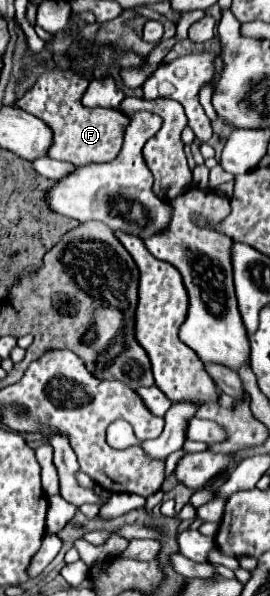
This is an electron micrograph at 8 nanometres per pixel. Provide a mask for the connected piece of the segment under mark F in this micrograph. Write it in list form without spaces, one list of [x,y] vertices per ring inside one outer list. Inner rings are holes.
[[[50,68],[42,72],[34,86],[16,102],[18,108],[34,114],[42,122],[46,122],[52,130],[50,158],[70,162],[70,164],[88,164],[88,162],[112,162],[120,148],[128,118],[124,112],[108,110],[108,108],[86,108],[80,104],[80,98],[86,90],[86,78],[64,68]]]

